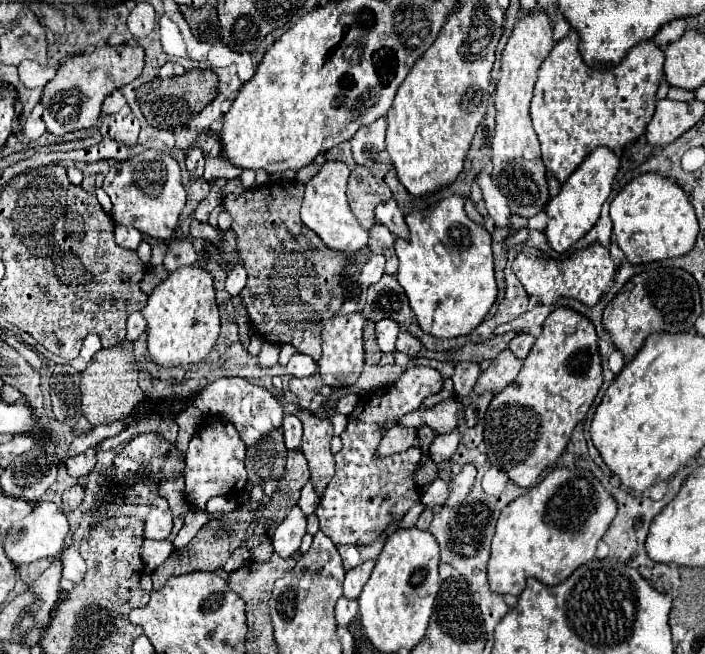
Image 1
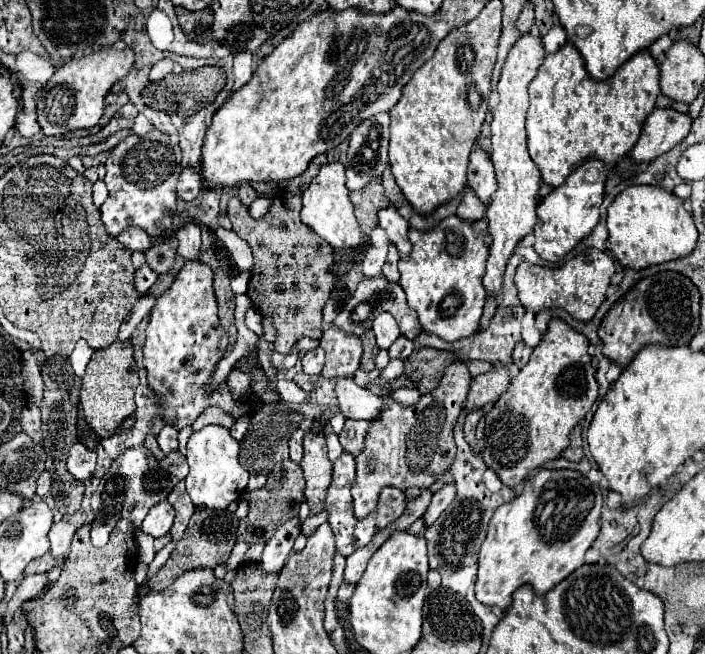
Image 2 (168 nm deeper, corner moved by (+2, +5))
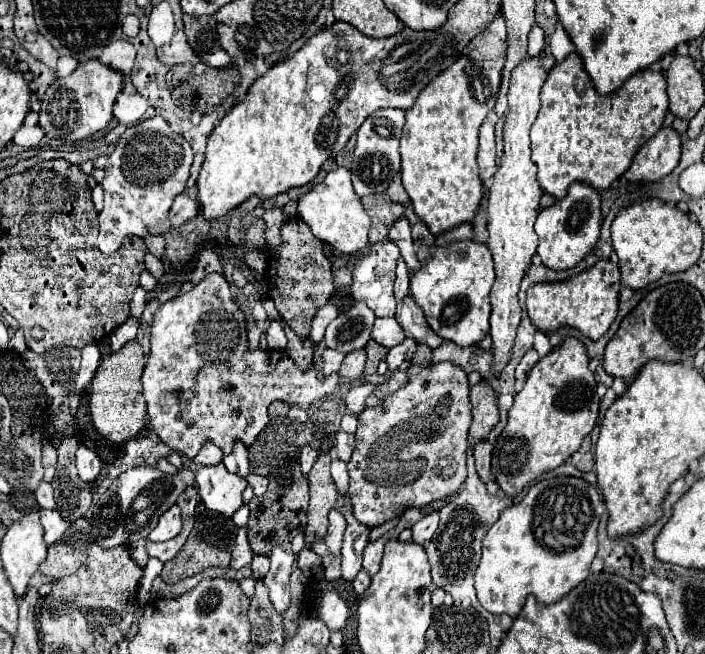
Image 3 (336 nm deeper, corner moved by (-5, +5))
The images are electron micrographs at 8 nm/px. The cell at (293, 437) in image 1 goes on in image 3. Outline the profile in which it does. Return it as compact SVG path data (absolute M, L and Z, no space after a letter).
M303 446L301 448L301 470L303 470L303 474L309 474L315 458L317 458L317 450L313 446Z

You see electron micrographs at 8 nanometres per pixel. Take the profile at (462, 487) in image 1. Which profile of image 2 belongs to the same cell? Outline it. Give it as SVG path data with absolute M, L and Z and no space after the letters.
M446 484L442 490L438 490L434 496L432 496L432 502L428 506L428 510L424 512L424 522L426 526L430 526L446 508L448 504L454 500L454 494L456 494L456 486L454 484Z

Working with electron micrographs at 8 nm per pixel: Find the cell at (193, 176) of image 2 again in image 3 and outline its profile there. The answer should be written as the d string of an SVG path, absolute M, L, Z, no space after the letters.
M187 192L179 194L171 206L171 222L173 226L181 226L187 220L195 218L199 212L199 200L191 198Z

